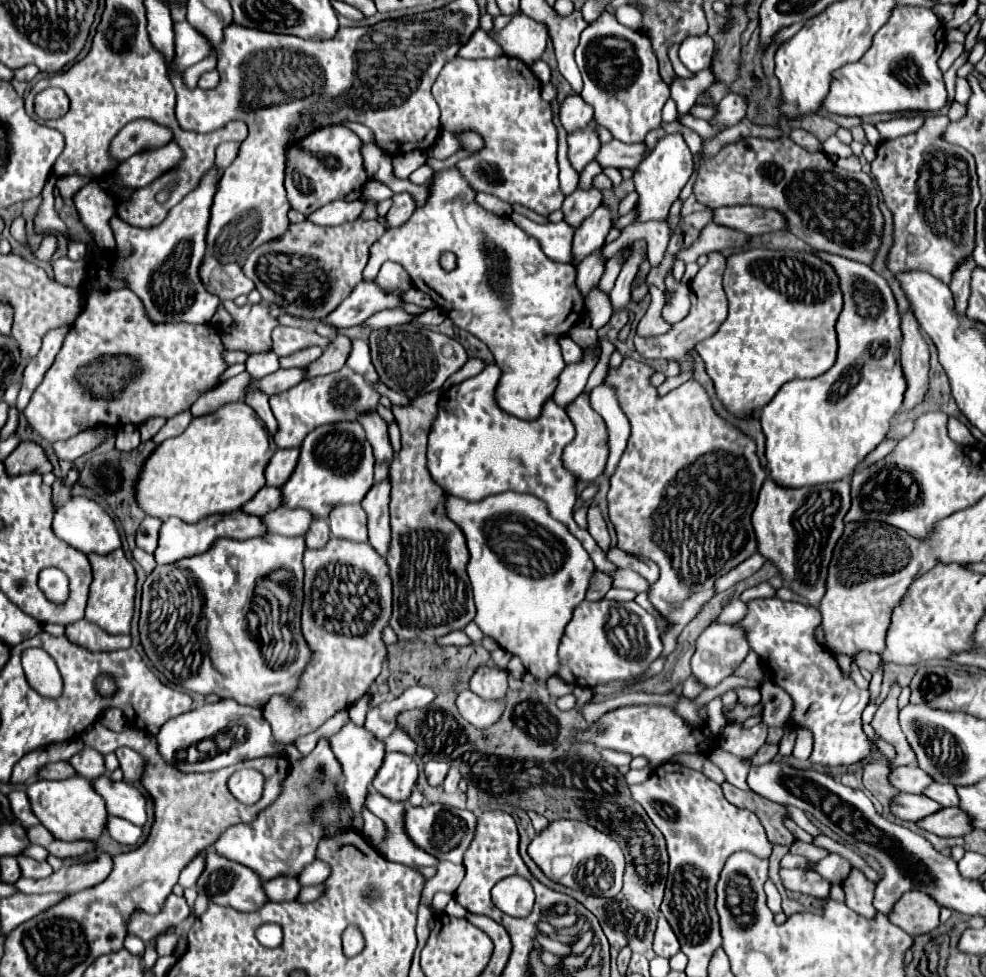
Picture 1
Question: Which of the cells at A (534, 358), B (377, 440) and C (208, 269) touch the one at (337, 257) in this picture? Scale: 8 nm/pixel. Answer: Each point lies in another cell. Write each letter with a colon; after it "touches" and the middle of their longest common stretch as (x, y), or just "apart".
A: touches (369, 253)
B: apart
C: touches (247, 276)

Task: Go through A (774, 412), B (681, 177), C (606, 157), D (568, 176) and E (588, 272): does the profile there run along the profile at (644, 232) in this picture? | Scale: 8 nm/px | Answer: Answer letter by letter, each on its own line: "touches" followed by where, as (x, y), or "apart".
A: apart
B: touches (651, 220)
C: apart
D: apart
E: touches (600, 256)

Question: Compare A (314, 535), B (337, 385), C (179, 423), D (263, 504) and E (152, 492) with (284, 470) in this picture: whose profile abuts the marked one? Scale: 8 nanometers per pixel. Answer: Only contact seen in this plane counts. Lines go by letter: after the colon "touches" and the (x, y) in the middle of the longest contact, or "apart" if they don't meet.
A: apart
B: touches (288, 447)
C: apart
D: touches (274, 486)
E: touches (266, 466)

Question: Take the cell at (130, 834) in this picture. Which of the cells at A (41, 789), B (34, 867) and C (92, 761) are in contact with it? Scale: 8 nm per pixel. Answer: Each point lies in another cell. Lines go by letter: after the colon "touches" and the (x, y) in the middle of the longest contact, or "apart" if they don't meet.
A: touches (106, 823)
B: apart
C: apart

